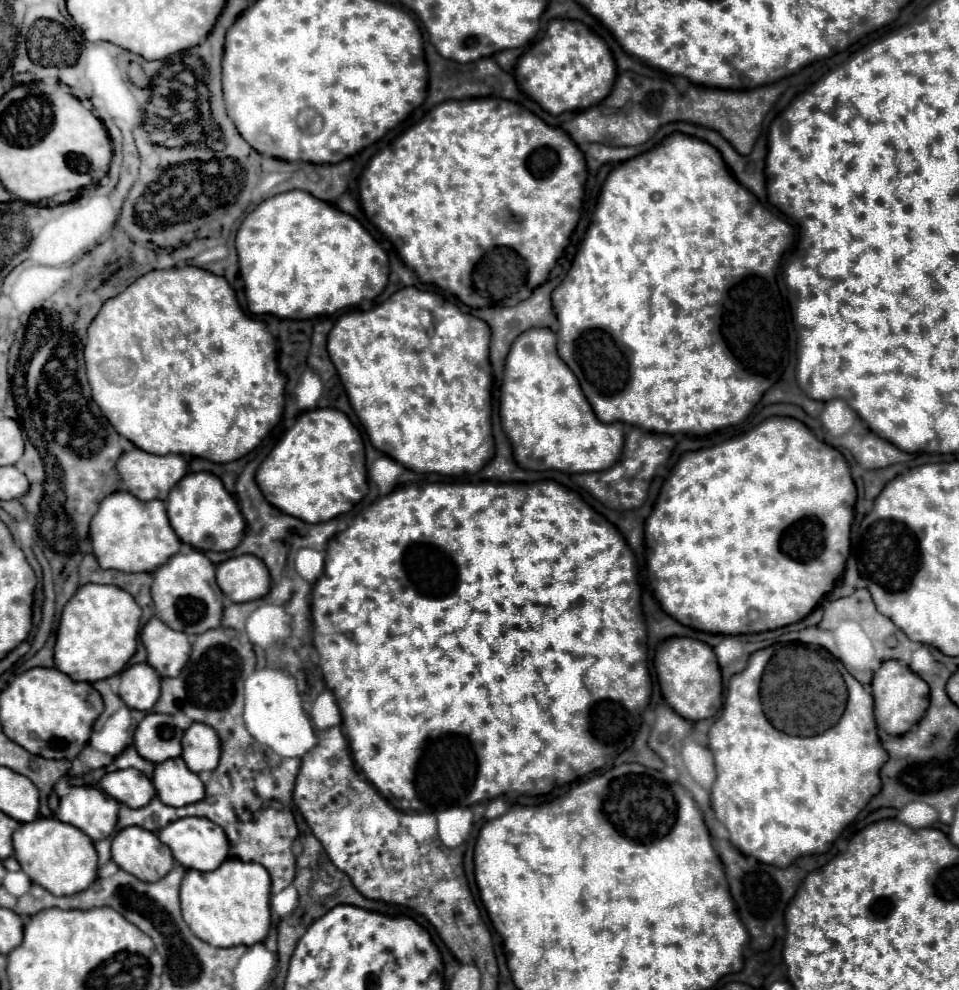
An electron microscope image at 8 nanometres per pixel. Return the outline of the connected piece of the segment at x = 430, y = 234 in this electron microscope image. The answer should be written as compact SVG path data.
M500 97L444 101L444 103L436 105L434 109L430 109L420 123L416 123L412 129L408 129L404 135L400 135L388 149L378 153L370 161L366 171L362 173L362 177L360 177L360 203L366 211L366 215L370 217L370 221L374 225L378 225L378 229L392 243L396 241L396 249L398 249L402 261L410 269L414 269L416 275L424 283L434 283L440 289L450 291L462 303L466 303L470 307L486 307L486 305L502 305L504 303L506 307L510 307L510 305L516 305L516 303L528 299L532 295L532 291L548 279L552 267L556 265L558 257L566 249L570 235L580 219L584 183L588 177L584 153L578 149L576 143L572 143L570 135L564 129L550 127L540 117L536 117L534 113L524 109L522 105L508 101L508 99L500 99Z

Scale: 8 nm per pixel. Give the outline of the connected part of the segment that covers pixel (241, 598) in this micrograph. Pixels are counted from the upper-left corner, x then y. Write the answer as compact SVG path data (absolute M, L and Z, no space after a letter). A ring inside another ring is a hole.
M240 555L220 563L216 581L222 593L234 603L254 601L270 591L268 567L256 555Z

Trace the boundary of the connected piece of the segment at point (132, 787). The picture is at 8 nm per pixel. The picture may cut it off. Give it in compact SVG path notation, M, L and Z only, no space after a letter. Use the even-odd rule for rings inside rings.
M122 769L106 773L100 779L100 787L110 797L132 809L144 807L146 803L150 803L150 799L156 797L152 781L138 769Z

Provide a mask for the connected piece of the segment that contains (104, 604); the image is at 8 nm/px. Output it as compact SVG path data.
M82 585L66 603L56 635L54 661L56 669L66 673L72 681L100 681L124 669L138 647L142 609L132 595L116 585Z

